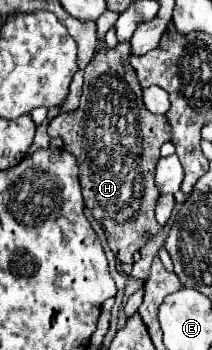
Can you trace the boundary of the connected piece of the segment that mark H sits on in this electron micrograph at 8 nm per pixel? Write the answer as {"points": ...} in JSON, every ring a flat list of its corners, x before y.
{"points":[[122,42,110,50,104,46,84,70,84,92,78,110,60,114,48,124,48,134,62,138,62,150,76,158,84,204,102,224,108,246,118,262,132,262,132,254,162,228,154,218,154,208,160,196,154,184,154,166,160,158,160,146,168,142,168,122,164,122,164,114,152,114,142,104,142,88,136,82,136,74,128,62,128,52,128,42]]}

